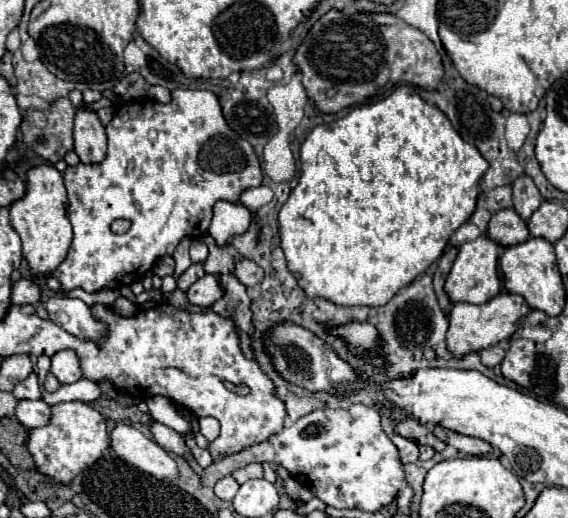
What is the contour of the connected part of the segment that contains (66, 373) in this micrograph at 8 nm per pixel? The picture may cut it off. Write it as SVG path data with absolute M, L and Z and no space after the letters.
M61 350L51 358L51 374L55 374L55 378L61 384L73 384L77 380L81 380L81 368L79 368L79 360L75 356L73 350Z

